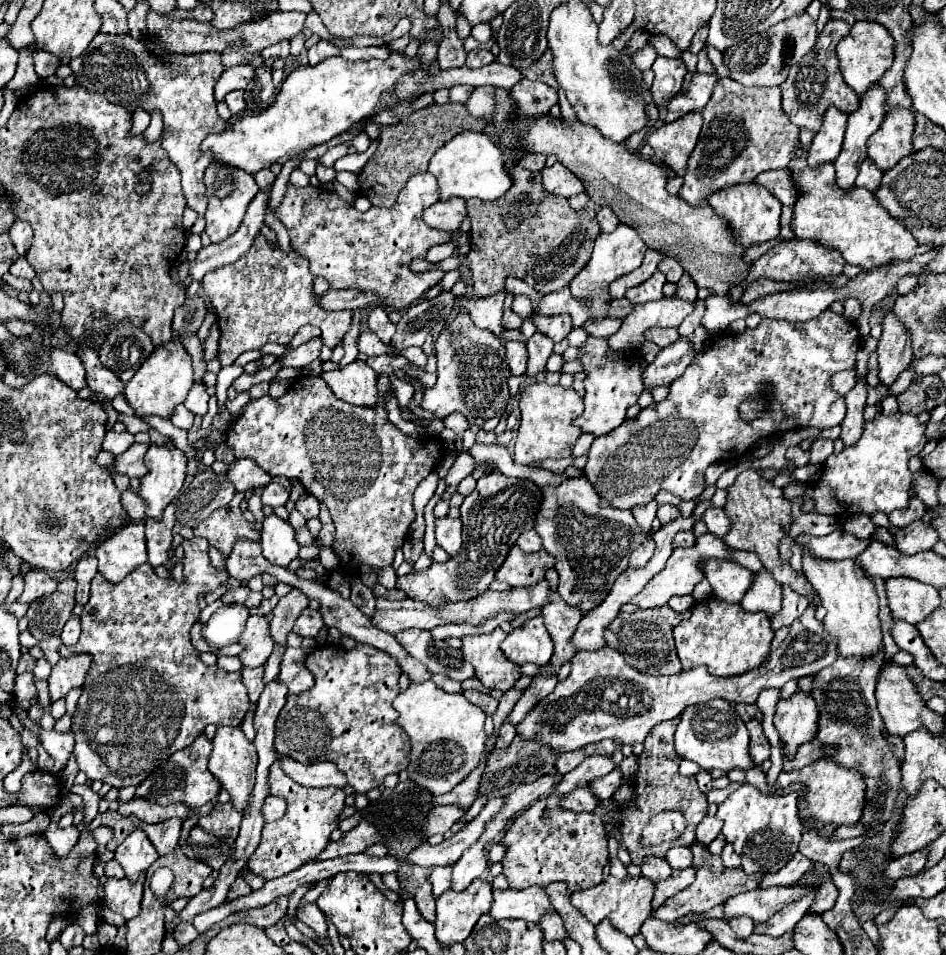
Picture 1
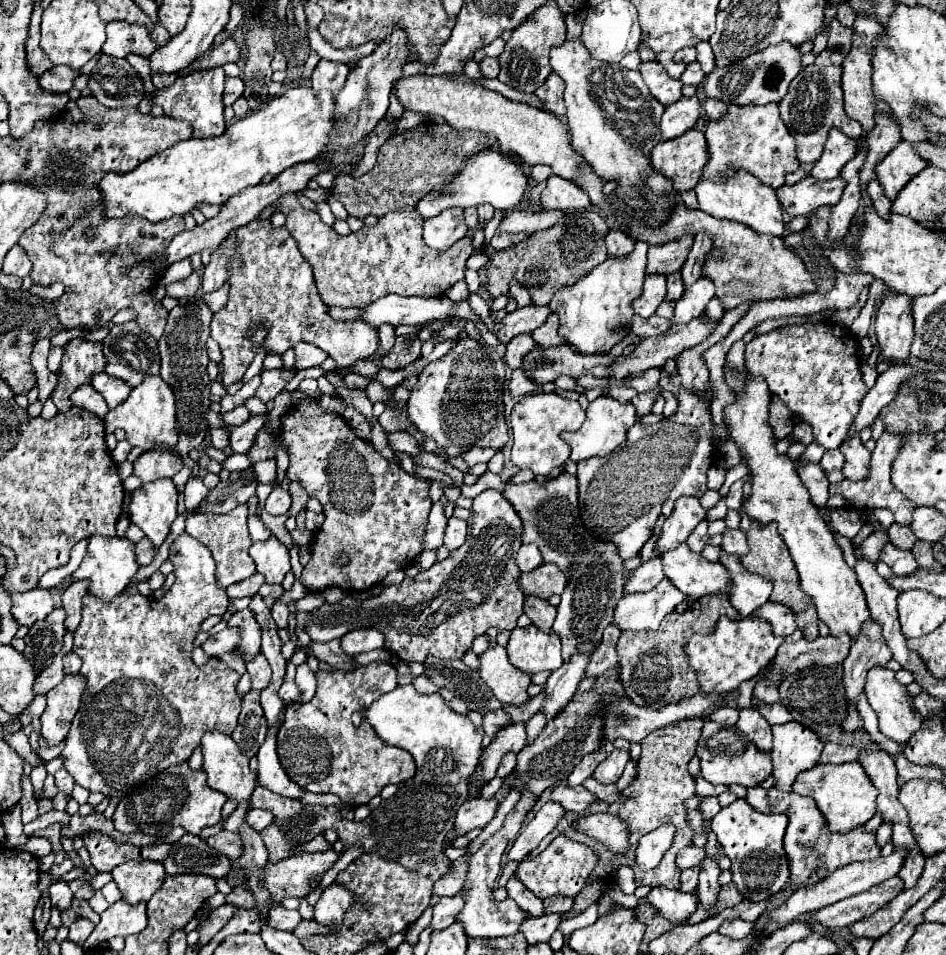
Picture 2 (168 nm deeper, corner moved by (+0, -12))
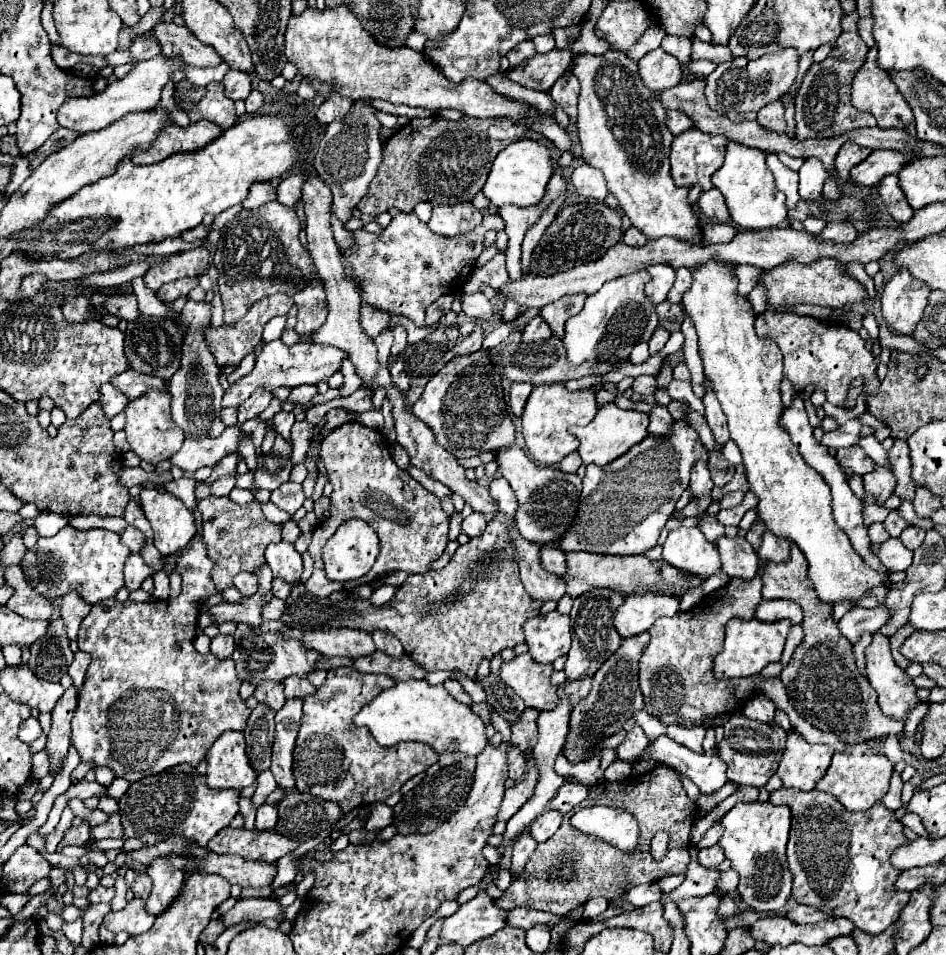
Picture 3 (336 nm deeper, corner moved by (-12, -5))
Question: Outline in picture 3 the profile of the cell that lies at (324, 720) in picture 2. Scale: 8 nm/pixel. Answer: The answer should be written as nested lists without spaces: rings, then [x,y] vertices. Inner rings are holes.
[[[355,668],[327,672],[323,686],[303,700],[301,730],[293,752],[293,776],[299,792],[331,800],[347,814],[359,806],[383,802],[409,778],[439,760],[437,752],[427,744],[403,742],[395,748],[381,748],[367,728],[355,728],[353,716],[391,686],[395,682],[385,674],[363,674]]]

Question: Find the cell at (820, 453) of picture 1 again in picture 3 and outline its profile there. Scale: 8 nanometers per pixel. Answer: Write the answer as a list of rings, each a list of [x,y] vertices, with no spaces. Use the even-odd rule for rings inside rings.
[[[851,446],[851,448],[843,448],[843,450],[837,450],[837,456],[839,464],[851,468],[855,474],[863,476],[863,474],[869,474],[871,470],[875,470],[875,462],[863,452],[861,446]]]

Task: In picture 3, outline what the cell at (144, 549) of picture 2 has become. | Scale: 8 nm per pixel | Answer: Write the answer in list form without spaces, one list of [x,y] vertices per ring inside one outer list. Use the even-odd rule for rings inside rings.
[[[125,526],[125,530],[119,534],[119,538],[121,538],[121,542],[131,550],[131,552],[139,552],[141,550],[141,546],[143,546],[143,536],[141,536],[141,532],[135,528],[135,526]]]

